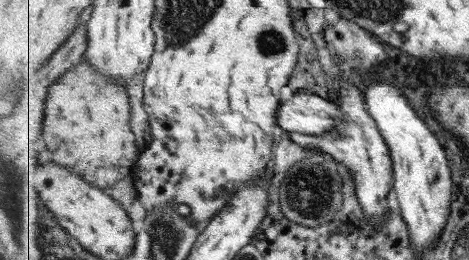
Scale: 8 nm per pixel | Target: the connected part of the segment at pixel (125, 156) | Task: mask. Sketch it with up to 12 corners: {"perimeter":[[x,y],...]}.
{"perimeter":[[86,56],[49,87],[41,155],[105,191],[145,148],[130,85]]}

